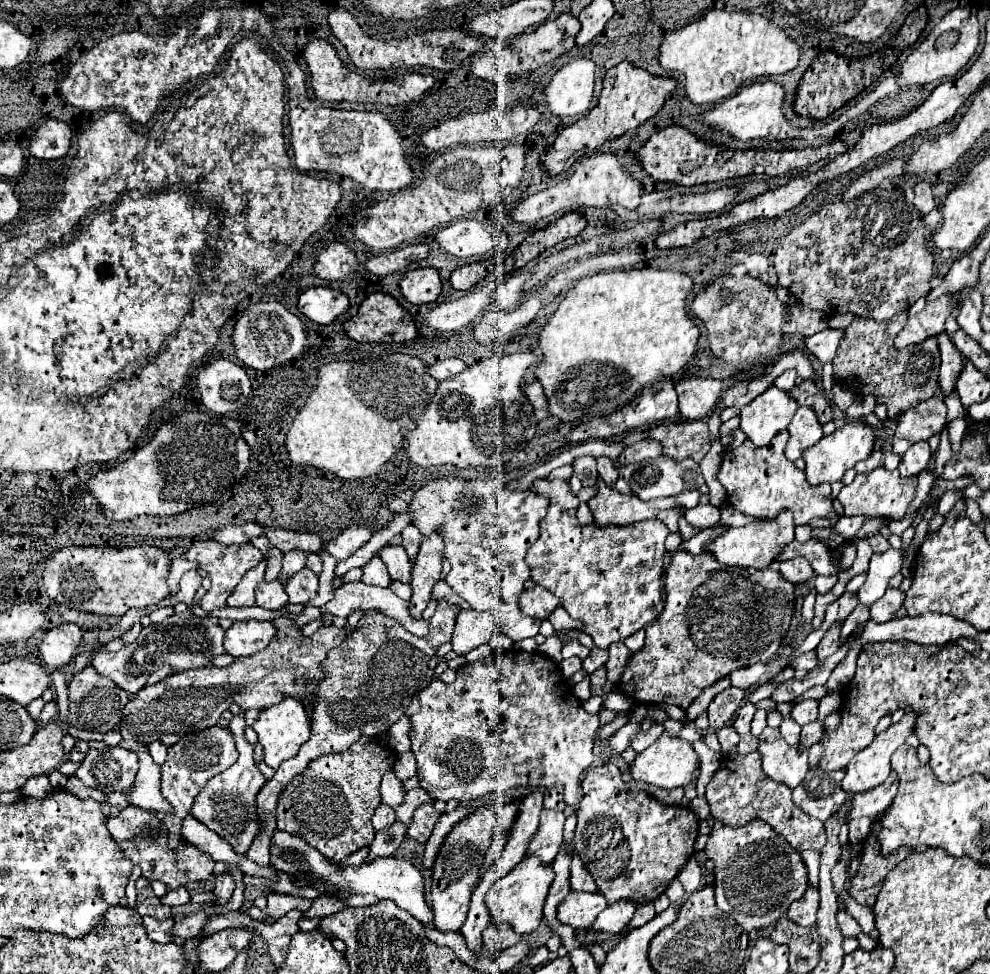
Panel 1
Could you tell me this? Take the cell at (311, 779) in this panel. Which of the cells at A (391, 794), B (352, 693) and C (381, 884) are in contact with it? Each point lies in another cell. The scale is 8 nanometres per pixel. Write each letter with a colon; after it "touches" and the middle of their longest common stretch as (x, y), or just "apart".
A: touches (380, 783)
B: touches (317, 758)
C: touches (309, 845)

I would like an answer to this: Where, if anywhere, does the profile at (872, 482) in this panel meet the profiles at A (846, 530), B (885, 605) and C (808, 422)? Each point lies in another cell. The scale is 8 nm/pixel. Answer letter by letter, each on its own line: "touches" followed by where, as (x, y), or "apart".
A: touches (856, 515)
B: apart
C: apart

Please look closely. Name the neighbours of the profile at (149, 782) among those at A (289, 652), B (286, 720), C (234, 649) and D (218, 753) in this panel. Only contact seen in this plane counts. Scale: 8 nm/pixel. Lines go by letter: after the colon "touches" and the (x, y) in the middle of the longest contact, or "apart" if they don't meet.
A: touches (135, 740)
B: apart
C: apart
D: touches (162, 796)

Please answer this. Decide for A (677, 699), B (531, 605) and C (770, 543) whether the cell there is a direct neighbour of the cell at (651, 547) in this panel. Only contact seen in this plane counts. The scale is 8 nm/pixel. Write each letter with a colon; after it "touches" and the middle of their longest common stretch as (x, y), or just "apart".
A: touches (660, 613)
B: touches (552, 593)
C: apart

